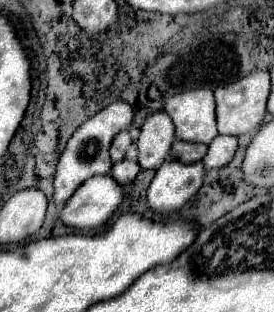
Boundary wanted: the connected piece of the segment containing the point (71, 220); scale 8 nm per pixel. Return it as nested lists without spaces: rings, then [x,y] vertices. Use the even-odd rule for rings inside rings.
[[[110,177],[86,179],[60,211],[60,221],[76,229],[104,225],[122,201],[122,187]]]

